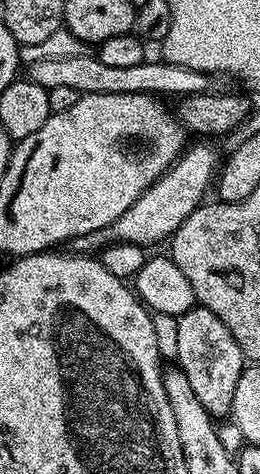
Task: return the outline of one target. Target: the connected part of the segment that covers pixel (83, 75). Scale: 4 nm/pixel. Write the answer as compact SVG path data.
M95 54L64 55L61 59L40 59L29 71L26 71L26 75L27 78L48 89L55 89L57 85L63 85L69 89L78 89L86 95L90 93L142 93L143 95L155 95L157 97L168 97L164 95L183 97L185 95L205 94L209 90L208 83L210 83L209 76L204 75L202 72L179 67L173 63L163 61L151 63L151 61L145 61L129 68L111 67L110 65L102 65L102 61Z

